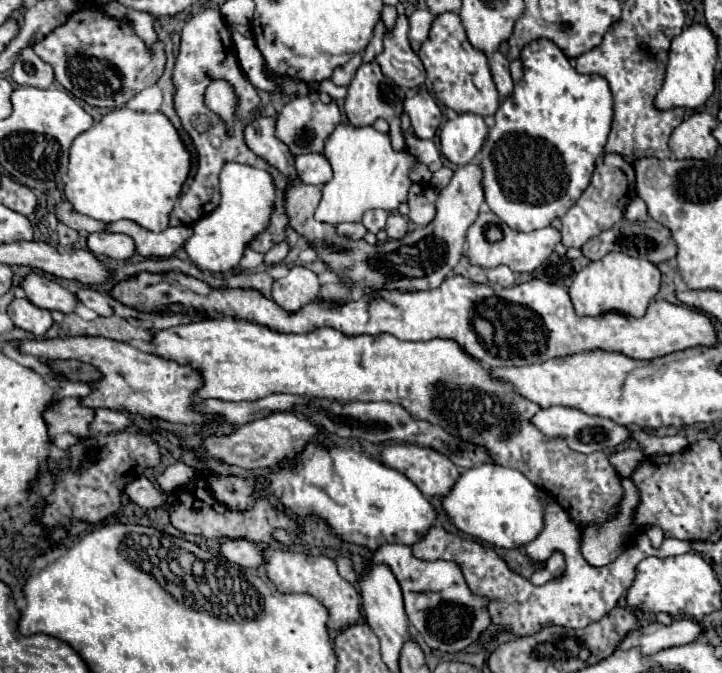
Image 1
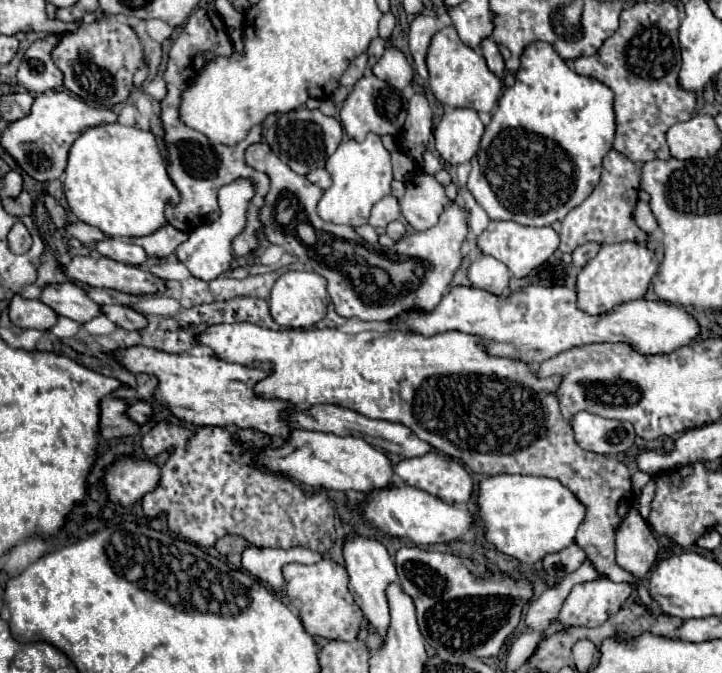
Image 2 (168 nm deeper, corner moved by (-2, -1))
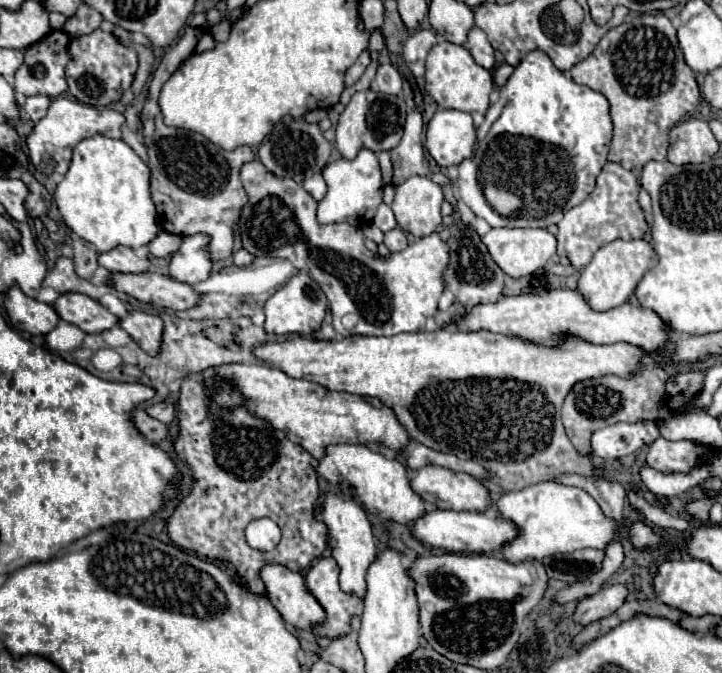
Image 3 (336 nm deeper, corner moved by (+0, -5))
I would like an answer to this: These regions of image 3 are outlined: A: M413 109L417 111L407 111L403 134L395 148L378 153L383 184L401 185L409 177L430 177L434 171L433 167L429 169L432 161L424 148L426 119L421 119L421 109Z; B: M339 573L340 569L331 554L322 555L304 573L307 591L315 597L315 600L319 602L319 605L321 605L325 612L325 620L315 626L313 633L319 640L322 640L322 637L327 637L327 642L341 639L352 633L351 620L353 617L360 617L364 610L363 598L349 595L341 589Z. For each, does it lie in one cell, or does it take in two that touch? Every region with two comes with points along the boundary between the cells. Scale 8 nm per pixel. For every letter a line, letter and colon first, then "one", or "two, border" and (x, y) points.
A: two, border (390, 152), (392, 167), (392, 182)
B: one

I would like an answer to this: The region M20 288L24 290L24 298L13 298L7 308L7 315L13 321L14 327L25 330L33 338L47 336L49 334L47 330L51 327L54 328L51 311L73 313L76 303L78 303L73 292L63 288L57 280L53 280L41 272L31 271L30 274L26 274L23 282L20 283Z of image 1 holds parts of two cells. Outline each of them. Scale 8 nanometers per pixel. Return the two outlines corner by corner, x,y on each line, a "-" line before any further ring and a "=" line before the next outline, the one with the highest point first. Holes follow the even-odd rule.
31,271
26,274
20,288
24,290
24,298
45,310
73,313
78,303
73,292
41,272
=
13,298
7,308
7,315
13,321
14,327
25,330
33,338
47,336
47,330
55,326
51,311
37,307
27,298

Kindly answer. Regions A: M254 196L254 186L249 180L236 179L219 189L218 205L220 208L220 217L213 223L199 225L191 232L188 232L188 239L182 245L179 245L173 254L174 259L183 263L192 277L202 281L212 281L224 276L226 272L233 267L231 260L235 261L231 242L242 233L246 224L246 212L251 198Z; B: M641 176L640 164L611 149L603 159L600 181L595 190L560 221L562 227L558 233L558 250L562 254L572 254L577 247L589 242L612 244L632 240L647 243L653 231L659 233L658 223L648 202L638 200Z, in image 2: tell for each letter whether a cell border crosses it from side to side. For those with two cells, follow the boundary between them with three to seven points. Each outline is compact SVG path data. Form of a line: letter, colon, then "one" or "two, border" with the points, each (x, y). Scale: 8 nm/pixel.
A: one
B: two, border (638, 200), (632, 212), (634, 222), (650, 235)

